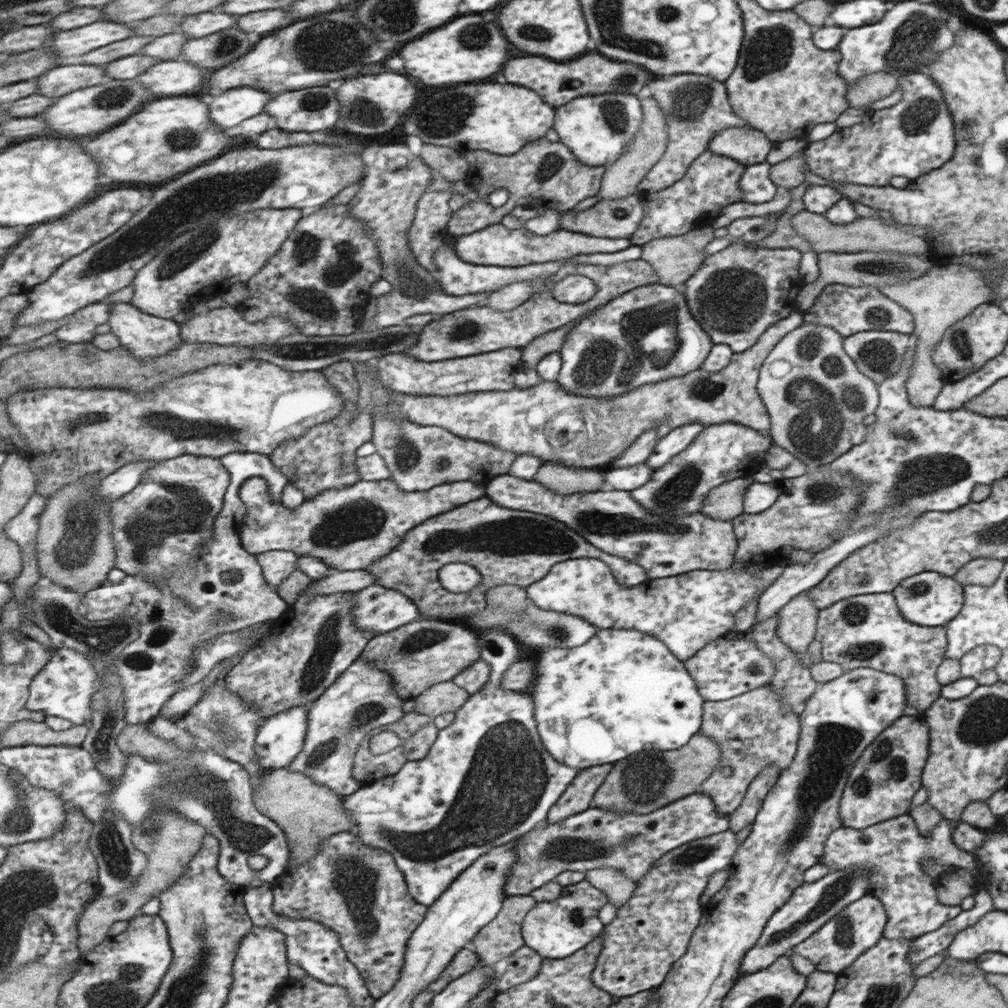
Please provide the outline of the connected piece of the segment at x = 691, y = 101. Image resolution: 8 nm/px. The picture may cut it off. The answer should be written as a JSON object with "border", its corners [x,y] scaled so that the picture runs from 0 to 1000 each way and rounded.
{"border":[[[674,73],[654,75],[643,81],[645,95],[653,102],[663,124],[663,141],[661,149],[647,169],[632,185],[633,192],[650,191],[671,183],[687,166],[688,160],[702,148],[702,144],[711,132],[724,126],[742,126],[727,109],[723,101],[722,87],[719,82],[706,76],[693,73]]]}

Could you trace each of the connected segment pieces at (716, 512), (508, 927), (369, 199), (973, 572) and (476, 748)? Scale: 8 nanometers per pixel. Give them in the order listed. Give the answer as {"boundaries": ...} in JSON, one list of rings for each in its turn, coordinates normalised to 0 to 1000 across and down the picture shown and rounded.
{"boundaries":[[[[746,473],[719,478],[719,481],[712,482],[703,490],[694,508],[716,517],[734,513],[739,508],[739,494],[748,478]]],[[[528,888],[502,890],[496,908],[477,922],[467,936],[478,953],[486,957],[498,957],[502,949],[521,938],[516,915],[532,897],[533,892]]],[[[383,143],[377,145],[371,163],[365,167],[354,193],[347,200],[352,215],[366,224],[366,235],[373,237],[377,244],[378,275],[390,283],[387,291],[373,296],[374,311],[368,321],[369,327],[397,322],[412,312],[443,313],[464,307],[485,294],[484,289],[460,294],[442,292],[433,272],[415,262],[404,234],[410,223],[414,200],[424,189],[427,179],[427,167],[416,155],[409,154],[403,143]]],[[[968,554],[956,562],[945,573],[954,579],[984,581],[993,569],[998,555]]],[[[492,624],[476,629],[477,655],[488,662],[480,683],[466,689],[451,706],[452,714],[446,720],[436,723],[433,735],[419,754],[405,754],[393,768],[359,779],[354,787],[342,791],[344,807],[355,815],[355,831],[365,839],[389,847],[402,866],[407,887],[423,899],[437,893],[438,887],[480,846],[539,817],[545,804],[575,766],[554,756],[541,743],[534,725],[528,688],[498,680],[500,669],[518,655],[518,646],[509,630]]]]}

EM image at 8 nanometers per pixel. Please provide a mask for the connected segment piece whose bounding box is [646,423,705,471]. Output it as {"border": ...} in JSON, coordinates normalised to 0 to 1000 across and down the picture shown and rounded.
{"border":[[[685,420],[668,425],[661,433],[651,438],[648,450],[641,459],[649,467],[659,463],[659,460],[677,448],[698,427],[698,424],[694,420]]]}

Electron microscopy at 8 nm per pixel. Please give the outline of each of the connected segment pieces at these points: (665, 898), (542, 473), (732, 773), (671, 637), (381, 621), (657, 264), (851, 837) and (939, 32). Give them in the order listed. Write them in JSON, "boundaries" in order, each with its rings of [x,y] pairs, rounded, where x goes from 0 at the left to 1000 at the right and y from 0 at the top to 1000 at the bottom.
{"boundaries":[[[[722,822],[681,836],[657,849],[643,867],[631,875],[632,883],[612,904],[611,911],[598,921],[597,932],[600,933],[600,940],[592,951],[592,960],[587,968],[588,975],[612,992],[654,980],[668,962],[668,958],[684,944],[688,926],[698,911],[699,898],[696,885],[704,869],[711,863],[722,861],[728,854],[732,841],[734,838],[730,836],[730,824]]],[[[552,459],[542,460],[534,466],[530,476],[541,480],[542,484],[554,491],[565,491],[572,489],[589,489],[595,487],[598,470],[589,466],[577,466],[577,464],[562,464]]],[[[759,680],[722,694],[699,695],[695,726],[712,737],[715,756],[693,786],[707,793],[712,807],[723,810],[734,802],[748,773],[764,759],[770,759],[773,768],[783,762],[794,740],[794,704],[779,700],[771,684]]],[[[568,554],[554,559],[536,576],[521,583],[523,593],[538,605],[553,605],[560,609],[571,609],[581,617],[588,618],[593,624],[635,625],[656,634],[677,657],[690,651],[703,637],[724,627],[728,621],[729,609],[739,606],[746,595],[753,595],[764,580],[779,567],[779,560],[756,564],[751,569],[741,565],[688,565],[668,572],[644,574],[631,581],[617,581],[612,577],[606,563],[592,554]]],[[[371,579],[351,588],[352,616],[356,624],[369,626],[370,631],[387,627],[392,623],[415,616],[419,610],[405,591],[379,580]]],[[[692,224],[675,234],[650,236],[638,242],[635,257],[643,260],[651,267],[652,280],[659,284],[676,285],[692,267],[699,258],[699,246],[708,237],[707,224]]],[[[896,808],[858,822],[834,820],[823,826],[819,834],[815,858],[822,860],[823,864],[853,862],[855,866],[861,866],[864,873],[861,887],[874,892],[882,908],[877,930],[907,933],[933,922],[937,915],[954,905],[953,899],[933,897],[930,875],[916,862],[914,855],[926,852],[933,855],[934,859],[940,859],[941,865],[959,862],[968,868],[972,864],[968,859],[966,846],[954,843],[946,837],[944,818],[943,813],[936,812],[920,828],[916,828],[905,809]]],[[[891,2],[887,10],[883,10],[871,24],[867,26],[852,26],[840,29],[831,44],[830,51],[834,52],[833,72],[841,83],[847,83],[855,75],[866,71],[880,71],[889,76],[911,71],[911,67],[919,67],[930,61],[938,50],[946,46],[946,34],[938,26],[940,12],[929,8],[927,4],[913,4],[913,2]]]]}

